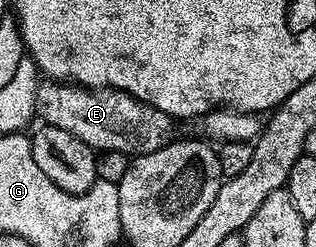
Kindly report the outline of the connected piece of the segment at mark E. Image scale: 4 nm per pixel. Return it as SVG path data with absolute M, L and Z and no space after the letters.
M46 80L38 87L35 98L37 117L45 125L64 128L72 136L80 136L95 152L137 156L156 152L175 137L175 119L154 106L141 102L123 90L92 90L88 86Z

